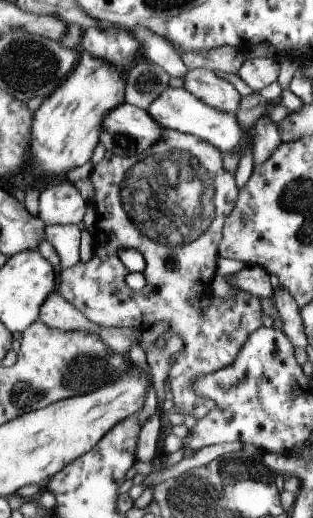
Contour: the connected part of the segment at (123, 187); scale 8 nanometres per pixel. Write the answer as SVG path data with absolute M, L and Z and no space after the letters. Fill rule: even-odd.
M165 128L159 143L146 149L142 156L123 158L106 151L103 159L92 165L89 175L95 191L93 206L97 220L94 227L98 234L92 257L87 262L79 261L69 269L62 269L56 278L59 293L91 323L101 327L137 327L144 331L157 321L169 323L170 329L183 341L183 348L168 371L174 409L180 409L197 420L215 409L215 403L193 391L193 379L229 367L237 359L249 335L263 326L260 298L239 289L231 281L231 275L227 275L225 281L231 285L235 295L227 300L212 296L207 309L201 307L201 300L210 292L211 281L217 274L218 247L225 219L233 211L238 197L235 176L223 166L221 153L194 135ZM119 249L137 249L145 257L143 275L146 285L143 289L133 290L125 282L128 271L117 257Z

